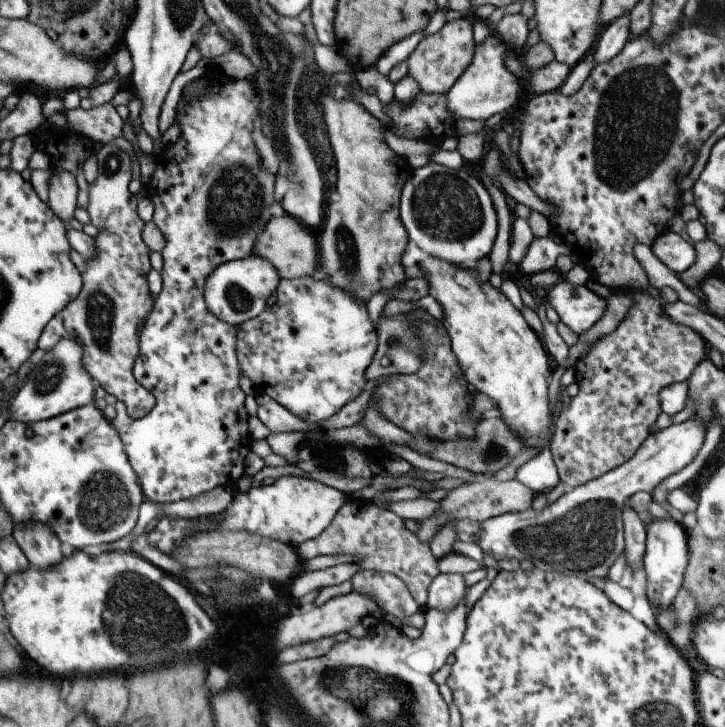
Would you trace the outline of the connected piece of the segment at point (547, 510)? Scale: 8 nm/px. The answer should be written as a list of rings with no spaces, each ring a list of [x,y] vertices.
[[[687,419],[681,424],[669,425],[650,432],[627,462],[575,488],[565,489],[560,497],[547,503],[541,510],[537,511],[529,507],[522,511],[506,512],[482,521],[476,544],[482,552],[490,554],[496,561],[503,558],[523,559],[535,562],[535,566],[542,571],[563,573],[582,577],[585,580],[597,578],[597,576],[605,579],[607,570],[624,548],[621,508],[625,500],[637,491],[649,493],[661,480],[685,468],[701,448],[704,434],[702,422],[699,423],[694,419]]]

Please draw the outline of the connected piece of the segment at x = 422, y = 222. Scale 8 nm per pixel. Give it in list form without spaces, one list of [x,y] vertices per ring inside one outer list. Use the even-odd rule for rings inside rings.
[[[431,162],[411,170],[400,194],[398,213],[407,238],[413,240],[419,250],[464,269],[473,267],[478,258],[489,255],[497,234],[497,218],[491,198],[480,179],[468,174],[464,168],[454,169]]]

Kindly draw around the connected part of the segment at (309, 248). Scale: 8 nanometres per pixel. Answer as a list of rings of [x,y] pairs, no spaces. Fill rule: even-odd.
[[[291,216],[271,217],[254,242],[252,252],[253,255],[268,260],[276,268],[281,279],[309,277],[319,264],[315,238]]]

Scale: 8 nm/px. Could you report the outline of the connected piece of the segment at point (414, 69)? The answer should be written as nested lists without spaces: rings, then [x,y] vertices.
[[[466,16],[446,20],[435,33],[421,39],[413,52],[406,58],[407,75],[411,75],[421,92],[441,94],[446,93],[457,77],[470,63],[475,43],[471,37],[472,26]]]

